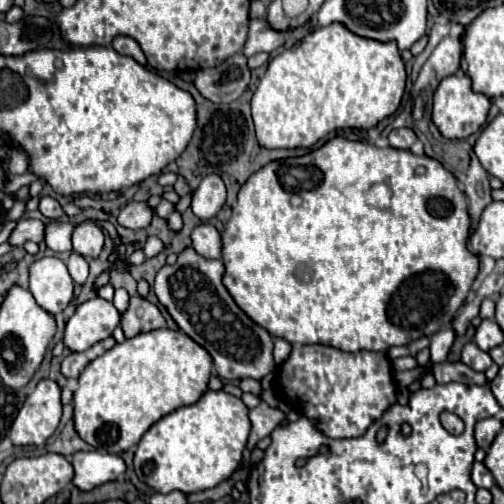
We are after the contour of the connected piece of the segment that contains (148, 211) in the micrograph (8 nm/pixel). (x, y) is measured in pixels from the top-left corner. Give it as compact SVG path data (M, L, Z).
M130 201L126 207L122 207L118 215L118 223L128 229L142 229L150 225L152 215L154 209L148 205L148 201Z

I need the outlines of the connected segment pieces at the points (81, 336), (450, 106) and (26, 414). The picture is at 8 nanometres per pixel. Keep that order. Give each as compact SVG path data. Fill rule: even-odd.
M100 297L82 303L66 323L64 345L72 351L86 351L94 343L112 335L120 325L118 309Z
M454 73L442 79L434 93L432 121L446 139L466 139L468 135L476 133L486 123L488 111L490 111L490 99L482 93L472 91L472 81L466 73Z
M44 379L34 387L18 411L10 429L10 439L16 445L44 445L56 431L60 417L60 387L56 381Z

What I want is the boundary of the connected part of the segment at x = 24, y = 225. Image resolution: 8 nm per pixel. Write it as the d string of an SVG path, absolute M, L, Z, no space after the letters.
M20 219L16 231L10 237L12 245L22 247L26 241L34 241L40 243L44 241L44 223L38 219Z

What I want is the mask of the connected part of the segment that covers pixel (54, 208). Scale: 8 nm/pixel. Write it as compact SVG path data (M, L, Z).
M42 197L40 199L40 211L44 217L48 219L60 219L64 215L60 203L54 199L54 197Z

